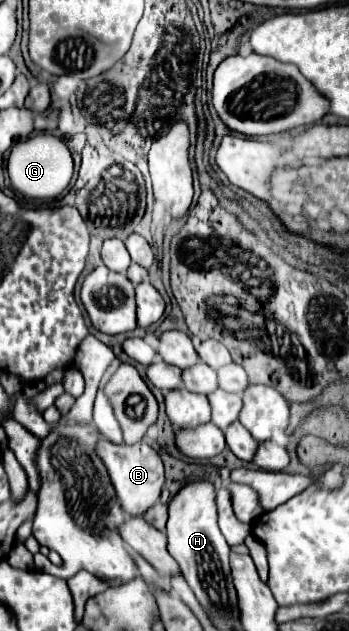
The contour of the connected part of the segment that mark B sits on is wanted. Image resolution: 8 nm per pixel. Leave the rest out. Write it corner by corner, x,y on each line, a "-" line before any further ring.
101,436
95,446
95,452
101,458
101,462
105,464
107,472
111,476
111,482
117,490
119,502
127,514
143,514
147,508
151,508
159,500
159,494
161,494
161,488
165,482
165,474
163,474
163,462
153,446
149,446
147,442
137,442
133,446
127,446
127,444
117,446

